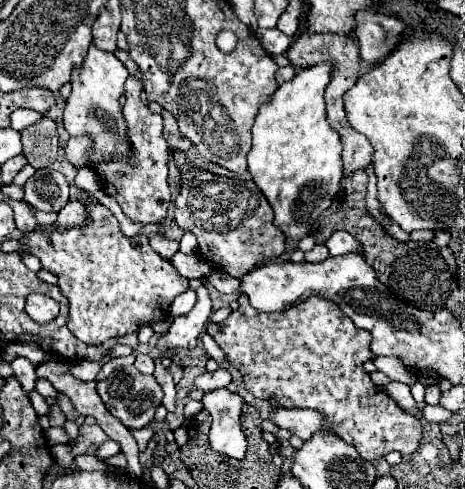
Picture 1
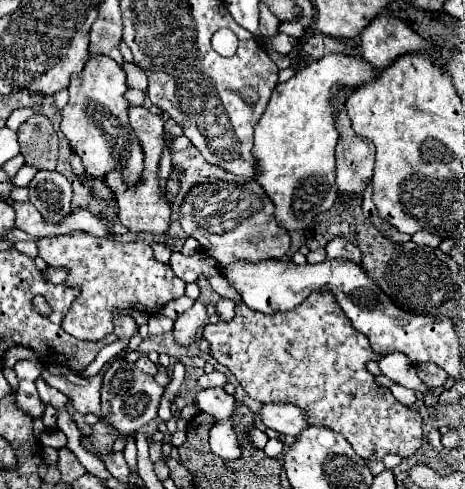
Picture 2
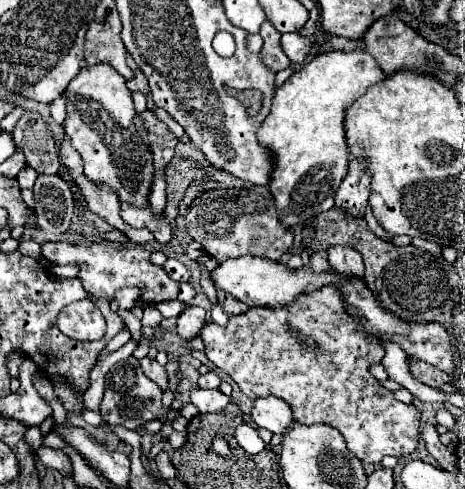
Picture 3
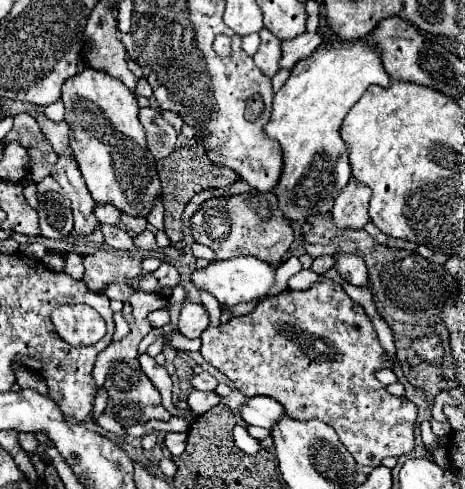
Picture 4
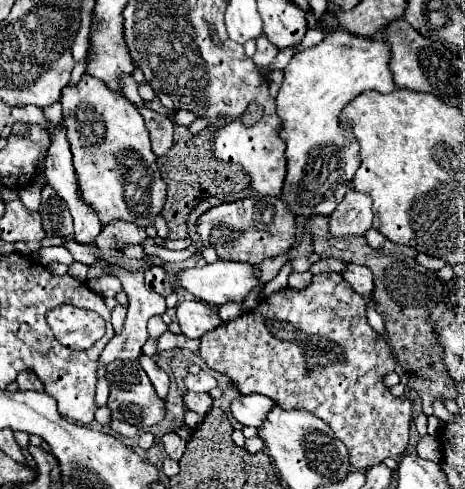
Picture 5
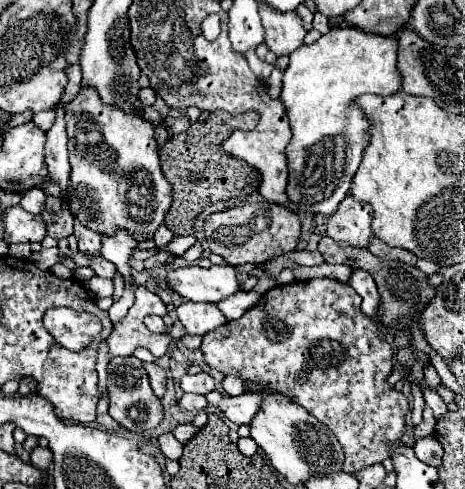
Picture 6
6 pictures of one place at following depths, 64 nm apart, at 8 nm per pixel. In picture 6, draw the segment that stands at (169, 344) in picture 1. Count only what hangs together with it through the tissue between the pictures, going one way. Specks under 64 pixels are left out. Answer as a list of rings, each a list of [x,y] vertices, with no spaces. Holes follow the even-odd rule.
[[[184,302],[176,308],[178,320],[184,324],[186,334],[208,334],[214,328],[226,324],[226,316],[216,304],[208,302]]]

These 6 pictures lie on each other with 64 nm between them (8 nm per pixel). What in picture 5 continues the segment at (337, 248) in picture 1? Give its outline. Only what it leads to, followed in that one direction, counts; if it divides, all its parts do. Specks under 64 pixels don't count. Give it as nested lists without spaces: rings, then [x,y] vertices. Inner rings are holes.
[[[346,264],[346,270],[342,272],[342,278],[346,282],[352,284],[352,288],[364,296],[366,302],[370,302],[370,296],[374,292],[374,278],[372,272],[366,270],[364,266],[356,266],[356,264]]]

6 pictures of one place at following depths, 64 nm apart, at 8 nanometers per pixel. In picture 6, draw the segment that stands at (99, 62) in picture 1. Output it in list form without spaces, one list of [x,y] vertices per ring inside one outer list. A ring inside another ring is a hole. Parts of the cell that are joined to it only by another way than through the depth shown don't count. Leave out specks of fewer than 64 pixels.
[[[86,88],[66,108],[66,130],[70,138],[68,208],[72,216],[102,236],[126,230],[138,242],[152,240],[172,204],[172,184],[160,170],[160,148],[152,124],[142,116],[124,116],[118,108],[104,108],[96,92]]]

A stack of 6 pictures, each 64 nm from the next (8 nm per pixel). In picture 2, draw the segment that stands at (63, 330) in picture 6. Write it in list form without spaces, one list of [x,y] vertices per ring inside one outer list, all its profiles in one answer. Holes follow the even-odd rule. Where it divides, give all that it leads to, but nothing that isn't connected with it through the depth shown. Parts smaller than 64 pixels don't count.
[[[72,232],[66,236],[38,240],[38,250],[48,266],[68,268],[66,284],[76,284],[76,288],[80,288],[80,296],[62,318],[64,332],[76,340],[96,342],[112,332],[112,316],[116,314],[114,308],[118,308],[118,312],[136,308],[158,314],[166,302],[184,296],[186,284],[174,276],[168,264],[154,260],[152,248],[142,240],[136,244],[122,244],[114,242],[114,234],[96,238],[86,232]]]

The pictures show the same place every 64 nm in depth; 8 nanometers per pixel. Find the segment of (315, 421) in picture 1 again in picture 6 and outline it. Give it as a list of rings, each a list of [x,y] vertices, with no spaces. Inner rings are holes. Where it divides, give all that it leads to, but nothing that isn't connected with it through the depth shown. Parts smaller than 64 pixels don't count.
[[[217,390],[206,396],[208,404],[214,408],[220,408],[224,416],[234,424],[248,424],[252,416],[256,414],[256,408],[260,408],[260,396],[254,392],[244,392],[240,396],[223,396]]]

